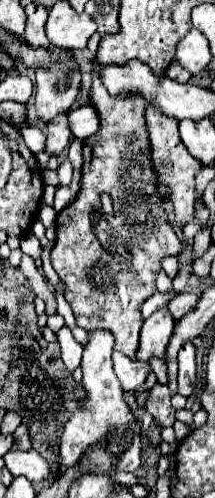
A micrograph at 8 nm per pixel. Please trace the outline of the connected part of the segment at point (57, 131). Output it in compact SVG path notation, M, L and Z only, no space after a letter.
M59 114L47 128L47 144L45 144L45 152L49 156L59 156L71 140L71 132L67 126L67 114Z

